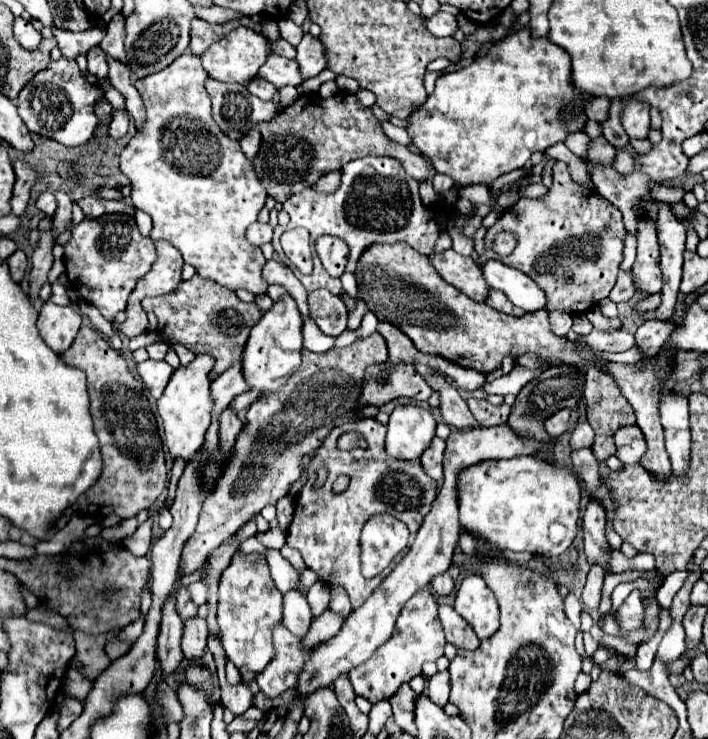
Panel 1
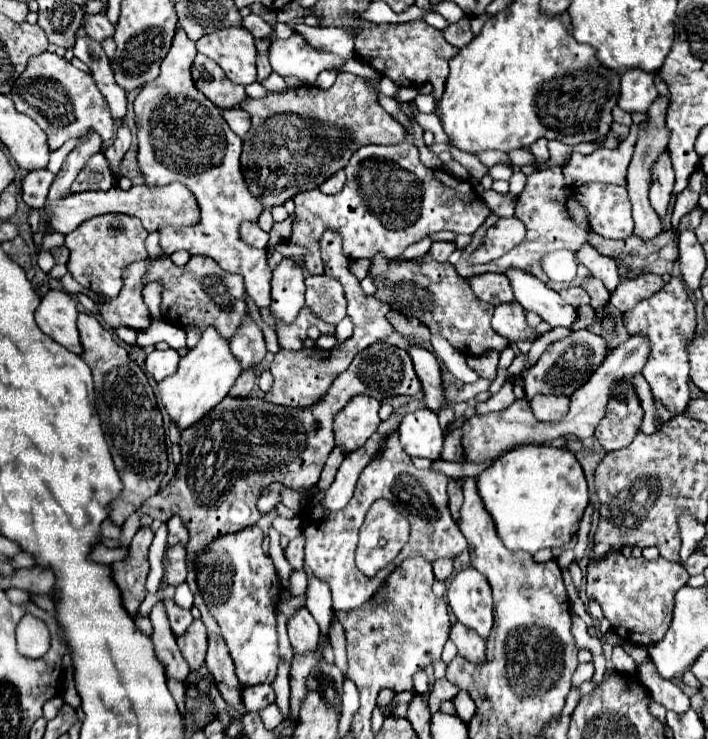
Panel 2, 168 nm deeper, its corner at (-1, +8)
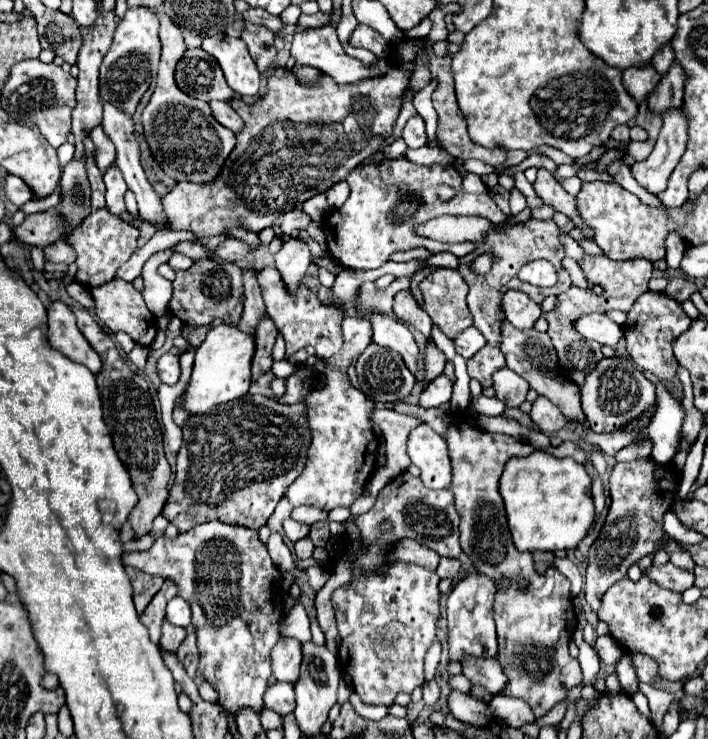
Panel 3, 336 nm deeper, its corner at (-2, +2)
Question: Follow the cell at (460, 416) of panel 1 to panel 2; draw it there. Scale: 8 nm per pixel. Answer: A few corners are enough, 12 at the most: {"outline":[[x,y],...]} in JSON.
{"outline":[[421,346],[407,352],[425,394],[423,408],[445,402],[439,360]]}

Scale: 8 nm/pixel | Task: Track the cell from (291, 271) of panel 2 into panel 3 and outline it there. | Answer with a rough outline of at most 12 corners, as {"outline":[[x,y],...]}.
{"outline":[[288,238],[274,256],[286,290],[296,294],[310,262],[308,246]]}

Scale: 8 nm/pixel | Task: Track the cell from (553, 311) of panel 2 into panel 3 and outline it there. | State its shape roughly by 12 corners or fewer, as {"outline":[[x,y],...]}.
{"outline":[[584,314],[572,328],[586,340],[614,346],[622,326],[606,314]]}

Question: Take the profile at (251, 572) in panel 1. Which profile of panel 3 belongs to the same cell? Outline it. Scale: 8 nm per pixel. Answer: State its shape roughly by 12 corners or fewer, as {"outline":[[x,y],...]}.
{"outline":[[206,522],[122,564],[192,606],[220,704],[276,682],[282,572],[258,532]]}

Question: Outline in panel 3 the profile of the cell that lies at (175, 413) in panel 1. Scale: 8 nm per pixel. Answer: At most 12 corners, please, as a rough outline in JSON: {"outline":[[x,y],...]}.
{"outline":[[210,328],[180,406],[204,414],[248,392],[254,336]]}

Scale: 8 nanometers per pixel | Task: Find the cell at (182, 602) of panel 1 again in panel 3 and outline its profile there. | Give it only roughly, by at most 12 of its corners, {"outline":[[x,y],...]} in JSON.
{"outline":[[168,620],[162,624],[160,646],[176,652],[186,638],[186,628]]}

